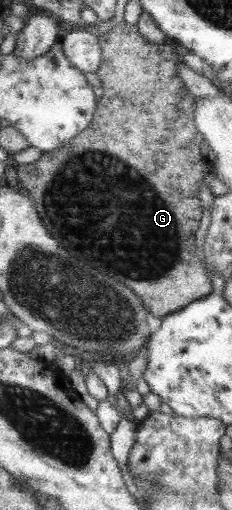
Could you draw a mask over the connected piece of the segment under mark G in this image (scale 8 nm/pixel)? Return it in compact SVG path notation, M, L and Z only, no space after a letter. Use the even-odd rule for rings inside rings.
M121 21L110 31L99 35L102 43L103 60L102 65L97 69L97 76L101 79L103 95L99 98L98 108L94 116L93 122L77 137L71 139L65 146L58 150L42 153L40 159L31 164L16 166L16 172L19 172L19 180L21 184L27 188L27 192L31 190L31 196L35 198L35 207L39 210L39 214L43 214L42 221L46 223L47 230L51 230L51 234L55 238L59 238L59 242L63 242L63 246L67 246L67 250L71 250L71 254L79 256L81 260L85 260L87 264L95 266L97 270L111 274L111 278L123 282L123 285L130 287L135 294L144 300L148 311L158 318L165 318L171 314L183 310L192 302L205 298L214 294L213 284L211 284L211 276L207 274L207 269L201 262L200 254L195 244L195 232L201 224L203 218L203 202L199 198L201 194L201 180L205 178L207 173L207 161L201 154L201 144L203 144L203 135L195 126L195 101L197 97L189 91L189 87L183 82L178 75L178 62L181 61L182 53L174 49L167 43L159 44L148 41L140 32L138 25L131 25ZM111 112L119 112L119 118L103 118L103 116L111 116Z

